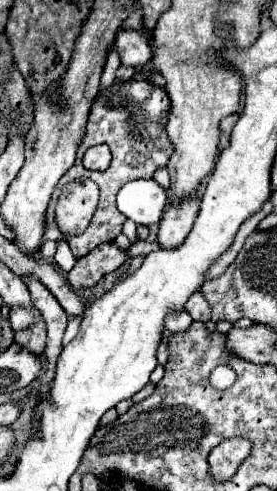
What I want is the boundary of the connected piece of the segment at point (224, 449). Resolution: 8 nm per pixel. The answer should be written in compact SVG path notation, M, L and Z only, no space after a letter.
M242 438L234 440L224 440L210 452L208 462L242 462L250 452L250 442Z

